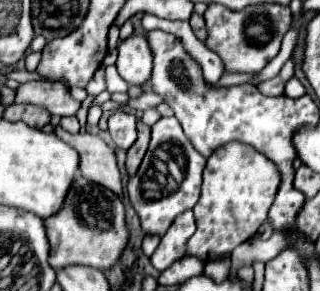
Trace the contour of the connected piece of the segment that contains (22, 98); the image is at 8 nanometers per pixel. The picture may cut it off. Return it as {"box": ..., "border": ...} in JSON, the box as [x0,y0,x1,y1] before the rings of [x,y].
{"box":[16,81,80,115],"border":[[[28,81],[20,83],[16,89],[16,105],[28,103],[28,105],[38,105],[46,109],[50,115],[76,115],[80,103],[74,101],[68,93],[68,87],[62,83],[52,83],[52,81]]]}

